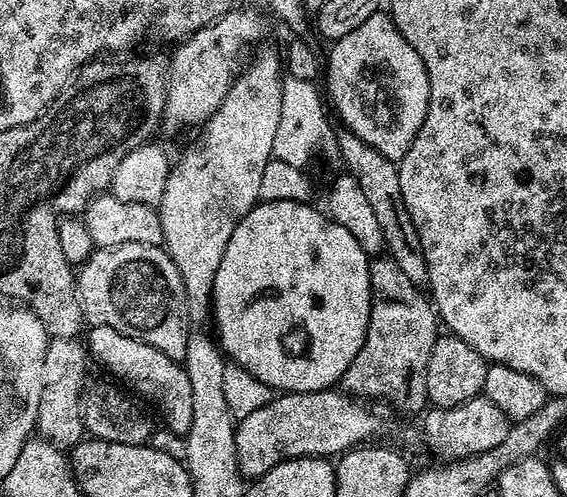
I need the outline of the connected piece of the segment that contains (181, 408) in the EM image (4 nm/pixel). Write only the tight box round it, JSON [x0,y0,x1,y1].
[85,326,193,437]

